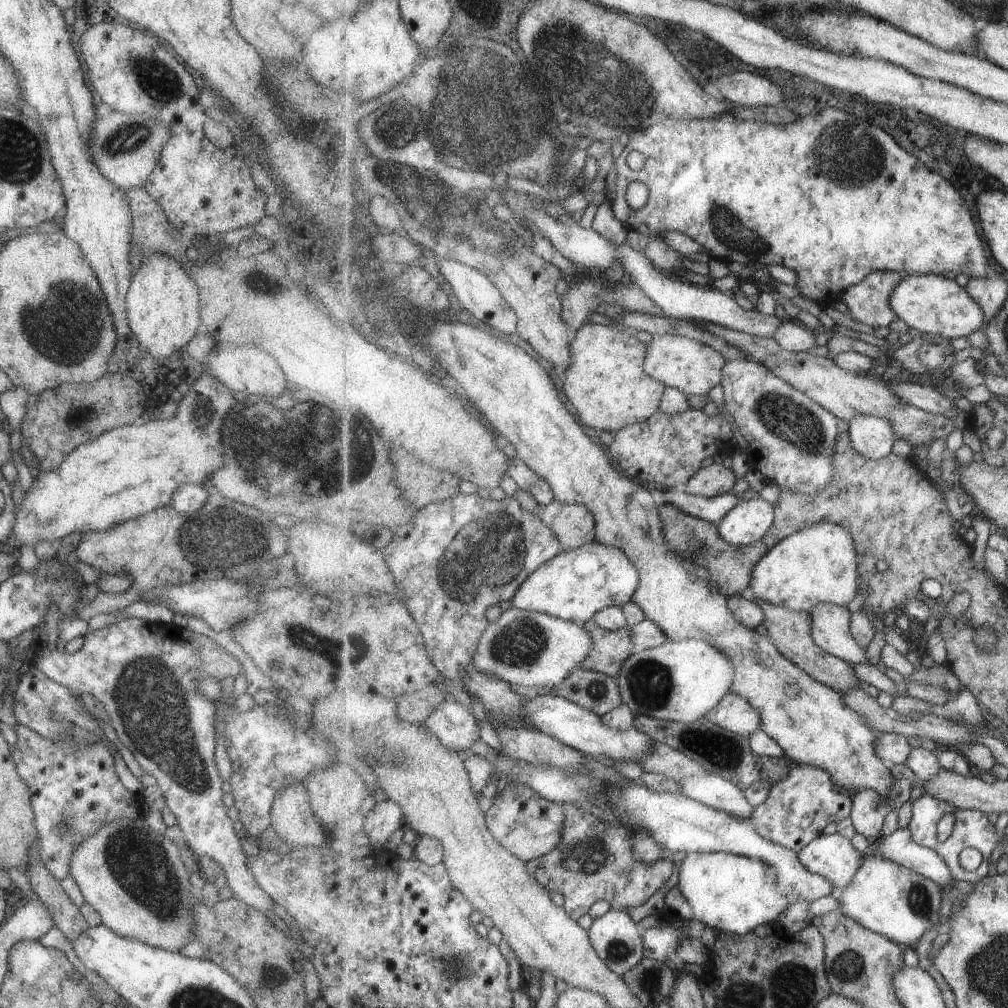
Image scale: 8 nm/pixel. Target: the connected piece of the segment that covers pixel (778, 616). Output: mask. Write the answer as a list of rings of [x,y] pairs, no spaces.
[[[752,598],[757,604],[761,605],[765,611],[765,620],[763,625],[766,628],[766,634],[773,641],[773,644],[777,645],[785,656],[789,657],[795,664],[800,665],[805,672],[808,672],[815,680],[821,682],[821,684],[829,685],[831,688],[841,690],[841,692],[851,692],[855,688],[862,688],[866,685],[857,678],[855,674],[855,668],[850,662],[841,660],[825,652],[821,648],[816,640],[813,640],[813,617],[810,612],[795,611],[791,608],[785,608],[785,606],[777,604],[769,604],[765,600],[759,600],[759,598]]]

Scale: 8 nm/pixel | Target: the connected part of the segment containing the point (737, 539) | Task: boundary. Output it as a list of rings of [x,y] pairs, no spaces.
[[[759,495],[750,500],[741,500],[719,520],[721,536],[735,546],[747,546],[761,540],[773,526],[776,516],[774,504]]]

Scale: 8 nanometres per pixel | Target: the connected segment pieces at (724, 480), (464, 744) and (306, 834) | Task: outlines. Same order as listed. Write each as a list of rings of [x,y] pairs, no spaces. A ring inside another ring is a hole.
[[[717,459],[709,466],[705,466],[696,472],[684,489],[693,496],[713,497],[731,493],[733,486],[737,484],[736,471],[733,468],[725,468]]]
[[[447,697],[445,704],[427,718],[423,728],[462,758],[470,753],[477,740],[481,740],[481,726],[475,712],[451,697]]]
[[[295,782],[281,788],[271,802],[270,826],[292,850],[323,845],[329,839],[307,800],[305,786]]]

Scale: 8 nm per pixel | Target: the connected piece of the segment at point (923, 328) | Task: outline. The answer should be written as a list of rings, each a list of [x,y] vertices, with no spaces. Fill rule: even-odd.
[[[941,274],[906,275],[905,280],[895,286],[889,304],[900,320],[921,333],[951,339],[967,337],[985,327],[985,314],[981,304],[973,300],[966,286],[961,287],[955,279],[945,278]]]

